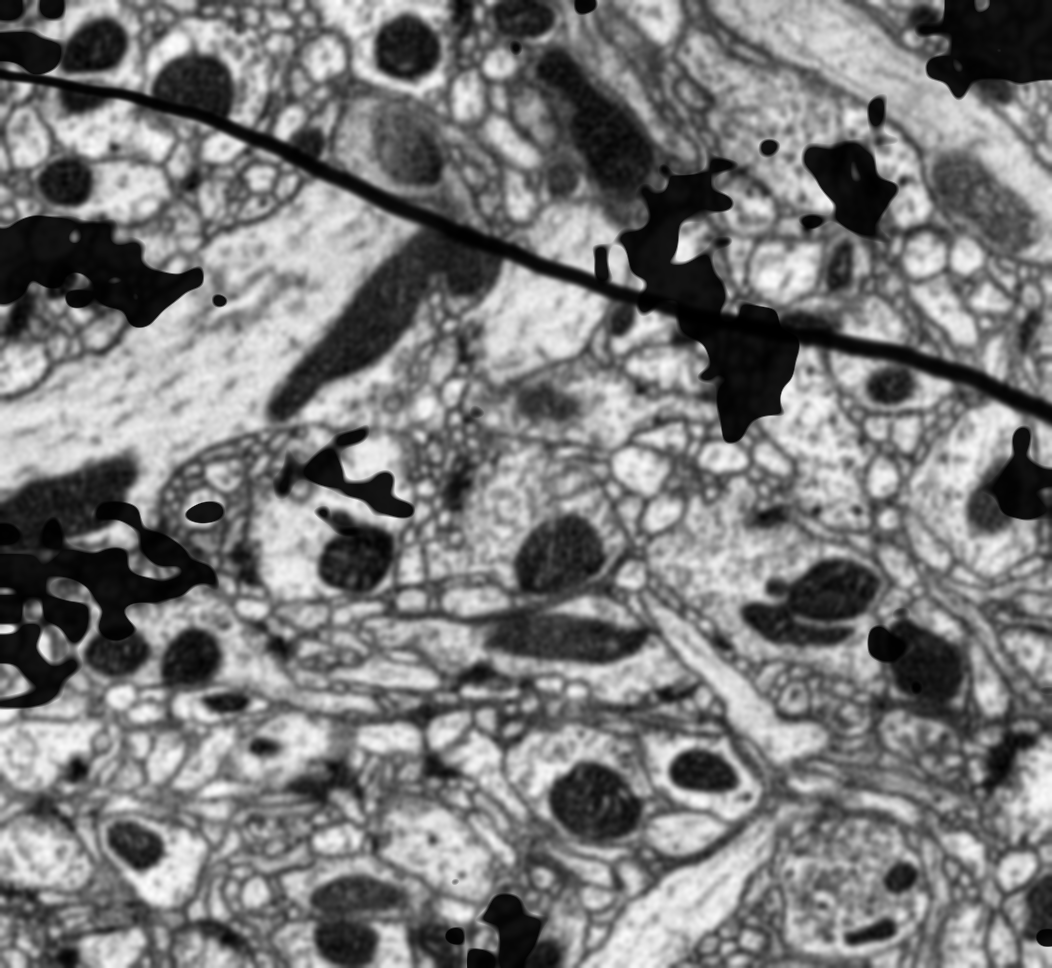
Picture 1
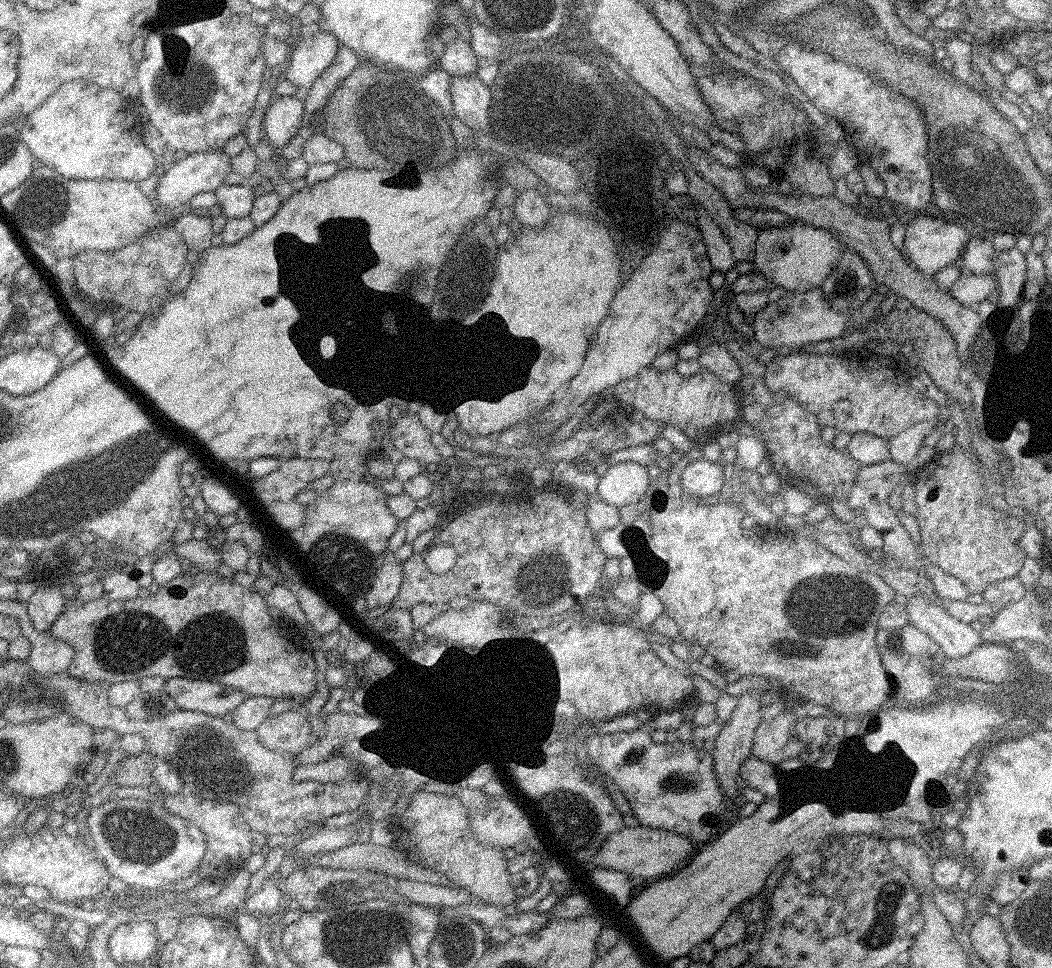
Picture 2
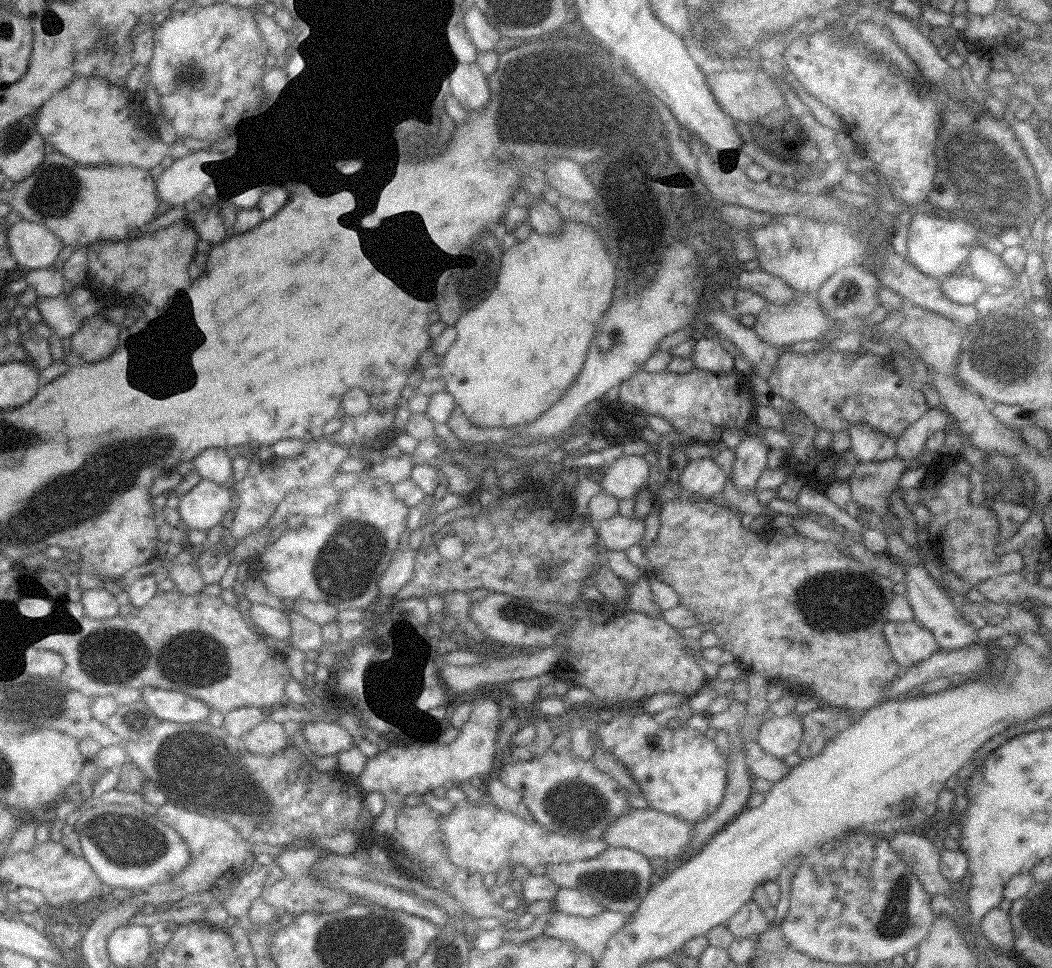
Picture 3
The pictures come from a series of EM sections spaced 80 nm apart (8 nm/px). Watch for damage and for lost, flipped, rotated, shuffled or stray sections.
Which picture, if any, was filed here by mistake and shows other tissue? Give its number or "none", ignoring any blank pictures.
none

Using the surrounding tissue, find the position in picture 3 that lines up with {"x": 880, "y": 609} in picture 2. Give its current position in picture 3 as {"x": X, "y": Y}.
{"x": 886, "y": 604}

